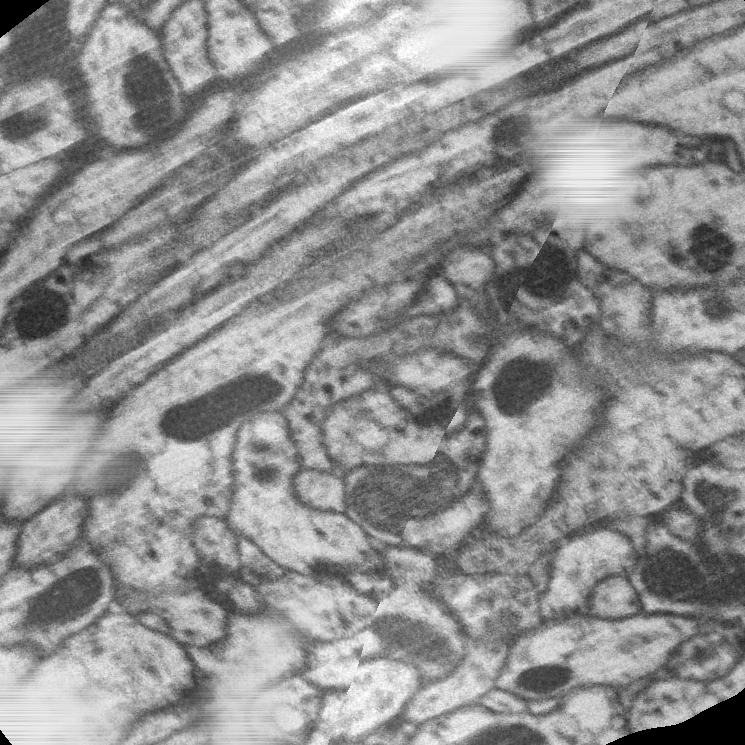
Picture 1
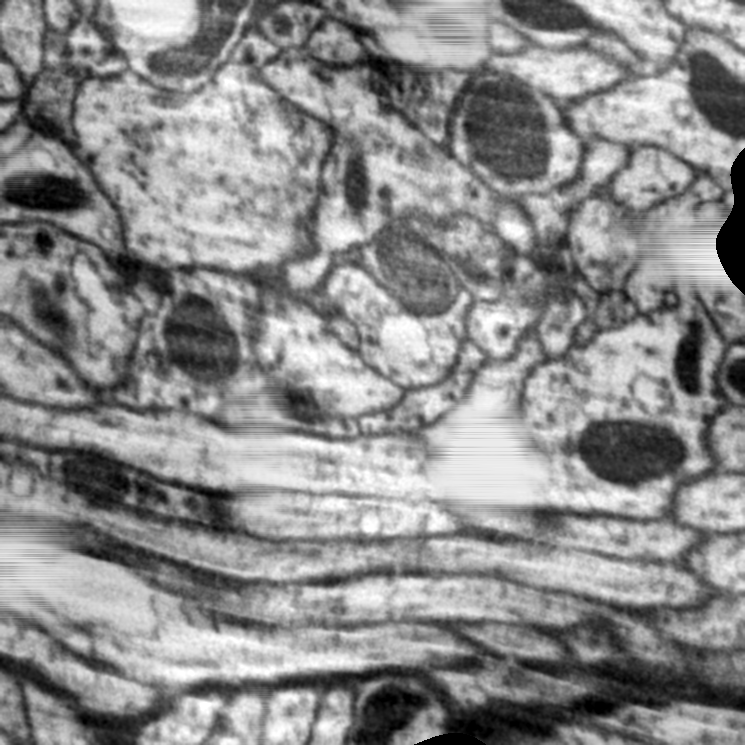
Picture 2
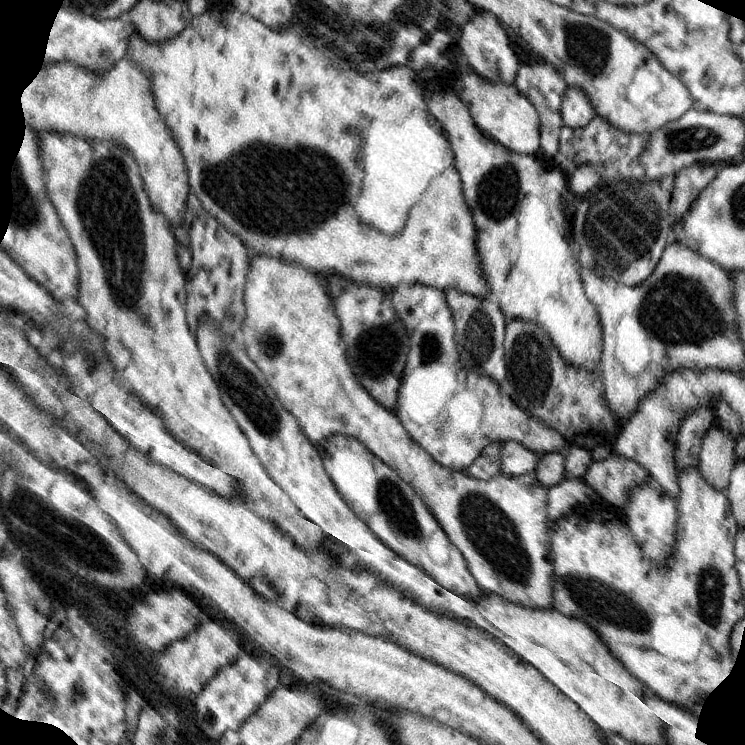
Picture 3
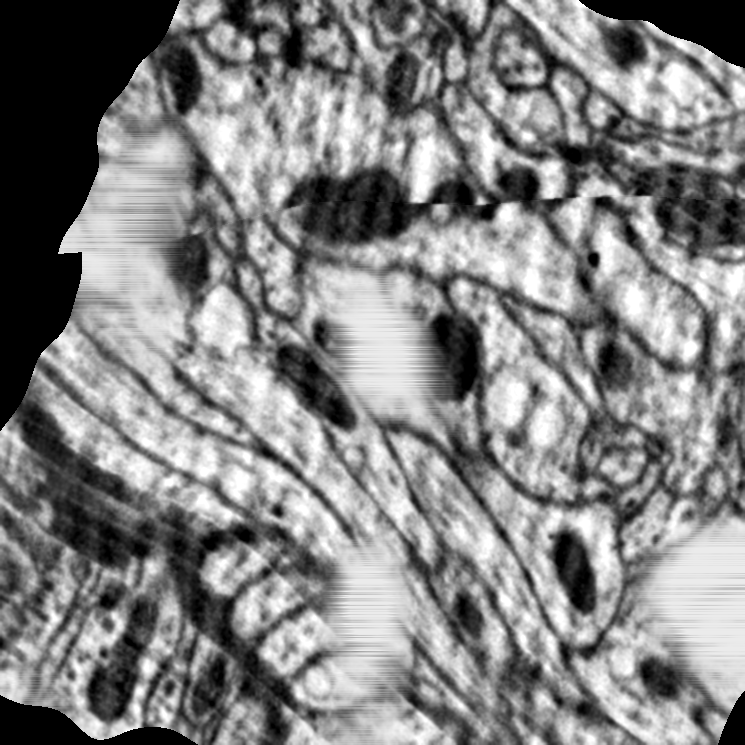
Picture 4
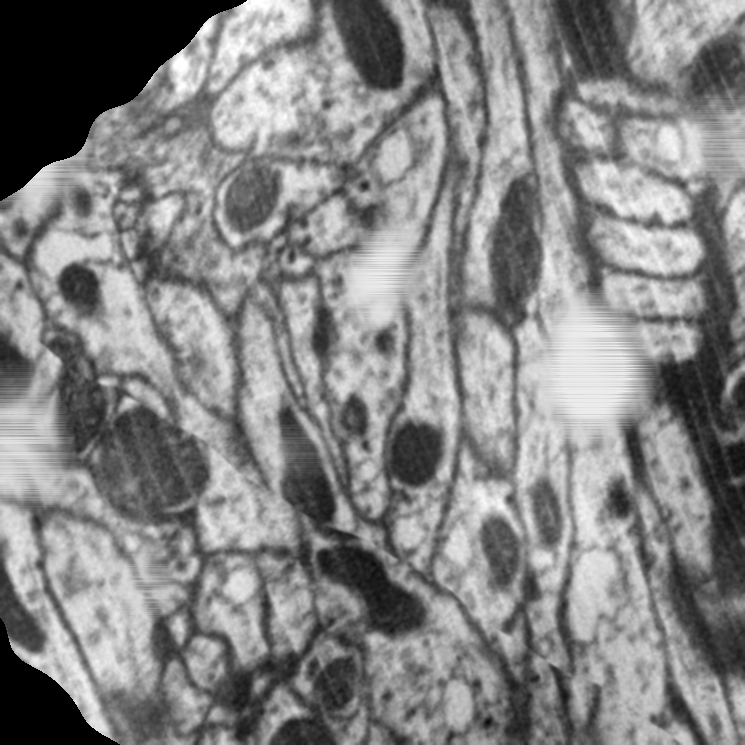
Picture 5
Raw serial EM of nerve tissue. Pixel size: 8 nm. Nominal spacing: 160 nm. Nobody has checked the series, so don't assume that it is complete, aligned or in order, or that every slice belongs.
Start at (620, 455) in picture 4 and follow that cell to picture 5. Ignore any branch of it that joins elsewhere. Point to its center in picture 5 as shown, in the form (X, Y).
(294, 261)

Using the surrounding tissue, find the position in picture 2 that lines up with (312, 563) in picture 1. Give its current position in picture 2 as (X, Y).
(518, 272)

